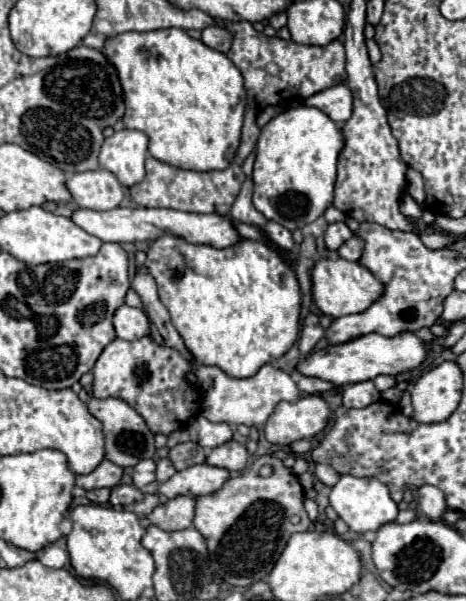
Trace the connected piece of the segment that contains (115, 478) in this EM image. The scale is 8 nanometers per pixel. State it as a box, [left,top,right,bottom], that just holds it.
[77,459,123,491]

